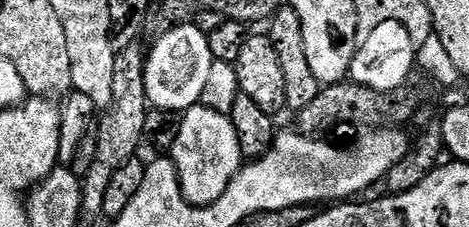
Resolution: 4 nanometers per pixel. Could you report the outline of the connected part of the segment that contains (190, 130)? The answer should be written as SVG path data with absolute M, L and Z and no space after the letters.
M202 104L189 107L182 114L179 134L175 145L169 148L169 157L176 167L184 199L196 207L206 207L218 200L241 170L244 160L238 134L228 114Z

